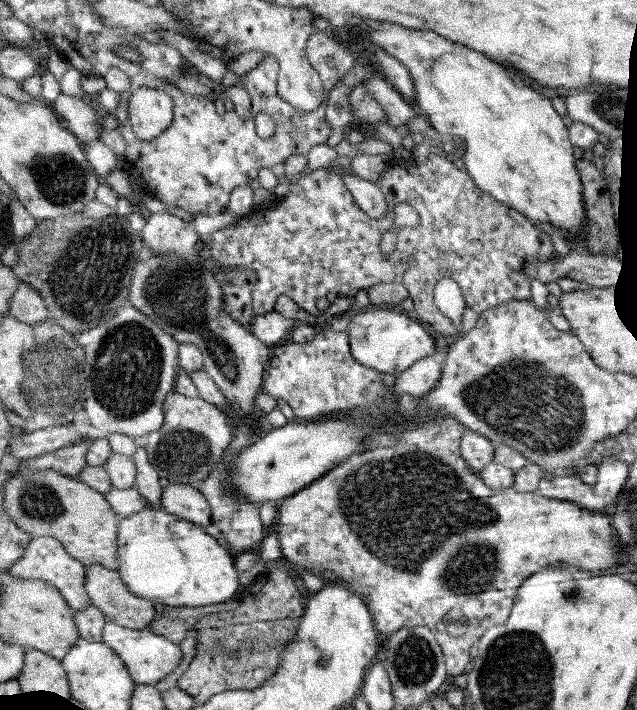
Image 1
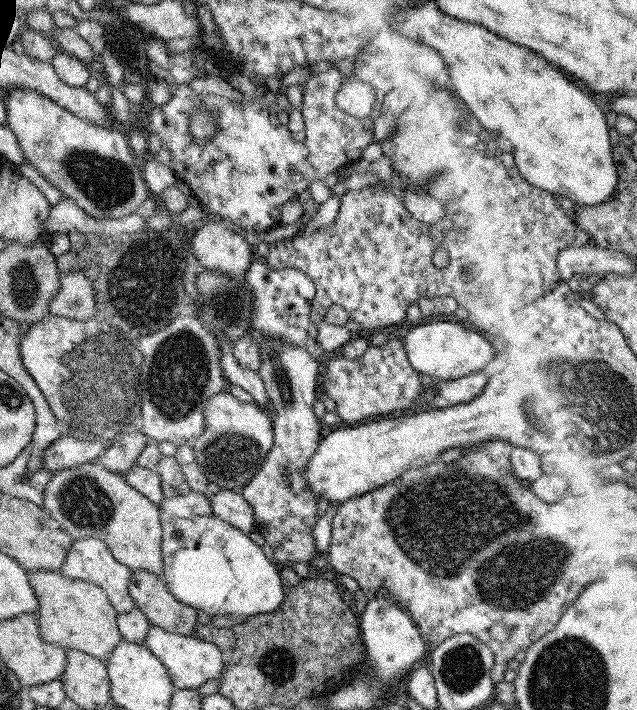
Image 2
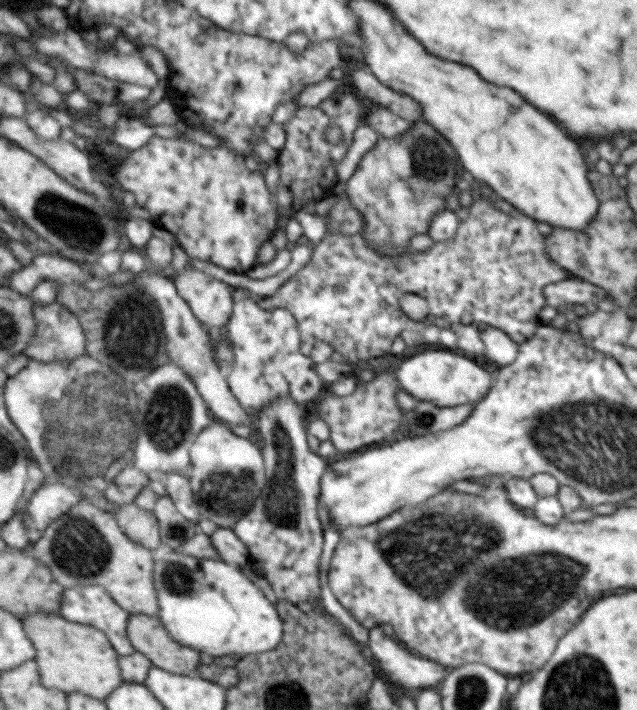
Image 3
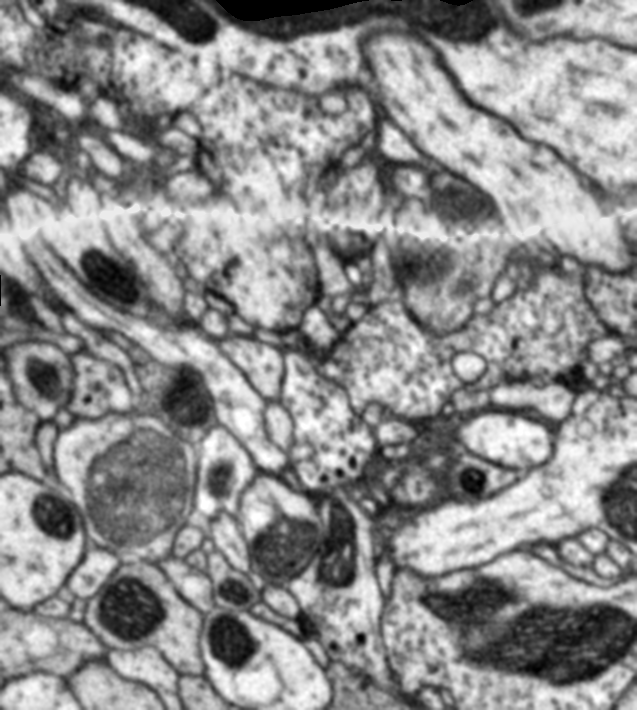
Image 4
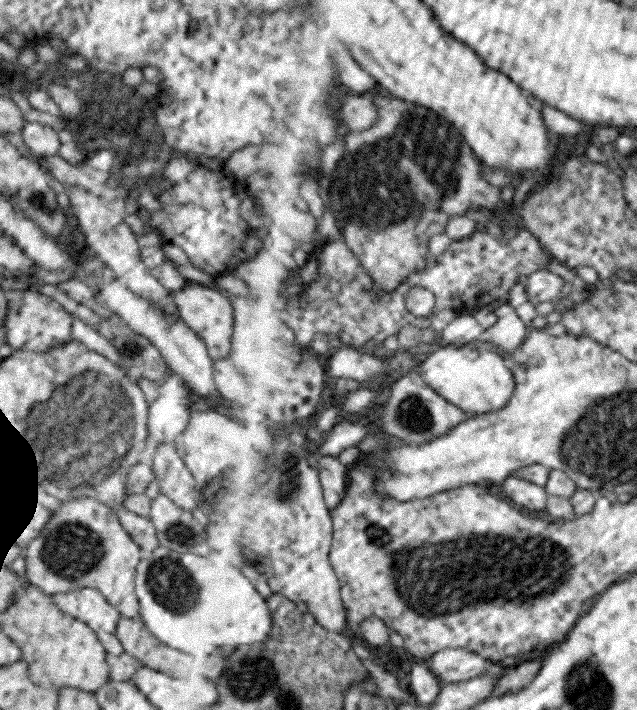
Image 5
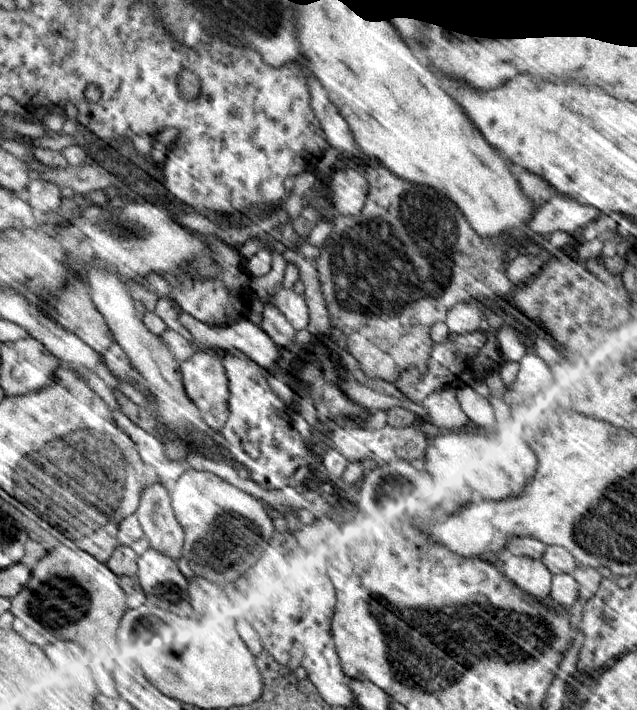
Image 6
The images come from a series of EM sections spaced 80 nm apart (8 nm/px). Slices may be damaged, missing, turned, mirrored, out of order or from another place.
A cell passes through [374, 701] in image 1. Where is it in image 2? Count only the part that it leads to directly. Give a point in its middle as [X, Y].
[422, 685]

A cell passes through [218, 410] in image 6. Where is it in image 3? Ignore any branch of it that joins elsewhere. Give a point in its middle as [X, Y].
[213, 302]

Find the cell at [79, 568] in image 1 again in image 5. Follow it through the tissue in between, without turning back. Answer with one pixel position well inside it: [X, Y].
[88, 604]

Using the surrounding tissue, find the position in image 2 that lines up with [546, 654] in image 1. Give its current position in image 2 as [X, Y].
[594, 665]

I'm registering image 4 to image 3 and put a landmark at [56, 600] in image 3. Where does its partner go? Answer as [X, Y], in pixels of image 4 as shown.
[111, 663]

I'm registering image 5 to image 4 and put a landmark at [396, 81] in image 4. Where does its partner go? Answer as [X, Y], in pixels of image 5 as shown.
[360, 13]

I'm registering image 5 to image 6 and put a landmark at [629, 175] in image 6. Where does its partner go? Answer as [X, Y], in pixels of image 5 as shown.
[627, 85]

